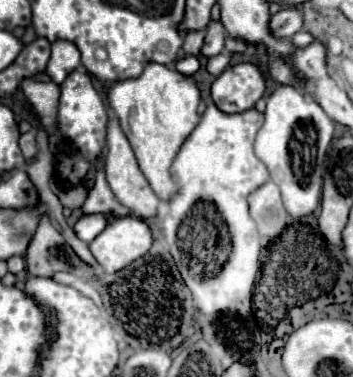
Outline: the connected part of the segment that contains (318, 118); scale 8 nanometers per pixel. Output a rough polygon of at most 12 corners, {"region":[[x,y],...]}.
{"region":[[278,83],[256,155],[292,217],[320,205],[334,121]]}

